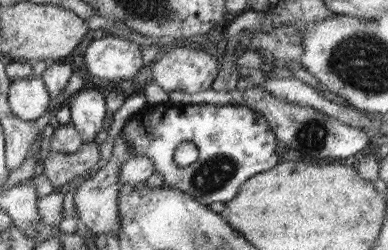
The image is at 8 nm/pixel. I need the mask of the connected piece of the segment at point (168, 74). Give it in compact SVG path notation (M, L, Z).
M194 43L166 50L151 68L152 80L169 94L208 90L219 73L218 61Z

